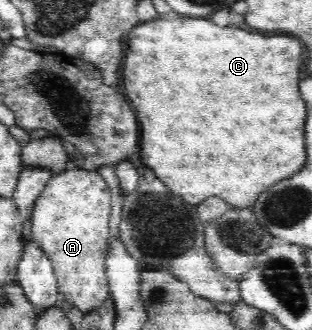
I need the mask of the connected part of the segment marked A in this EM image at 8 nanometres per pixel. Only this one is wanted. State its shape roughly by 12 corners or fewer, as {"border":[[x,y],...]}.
{"border":[[81,168],[53,174],[34,244],[65,300],[109,297],[111,193]]}

